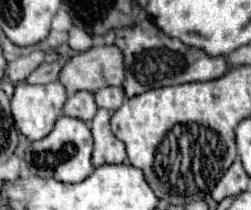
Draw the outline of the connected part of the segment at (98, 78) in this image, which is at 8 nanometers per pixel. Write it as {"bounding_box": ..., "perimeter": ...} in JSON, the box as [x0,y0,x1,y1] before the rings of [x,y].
{"bounding_box":[59,46,125,94],"perimeter":[[[93,46],[69,58],[59,74],[67,94],[79,90],[97,92],[105,86],[121,86],[125,80],[123,52],[117,46]]]}

